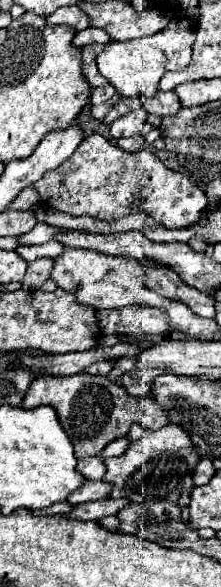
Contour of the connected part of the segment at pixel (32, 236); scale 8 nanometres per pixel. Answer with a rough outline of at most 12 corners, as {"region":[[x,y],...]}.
{"region":[[35,224],[19,236],[19,244],[43,244],[55,240],[63,228]]}

